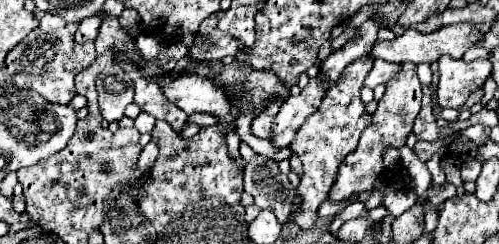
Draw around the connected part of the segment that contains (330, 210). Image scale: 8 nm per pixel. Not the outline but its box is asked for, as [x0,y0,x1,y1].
[317,194,358,217]

